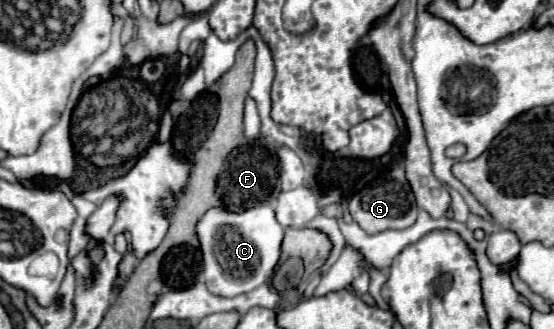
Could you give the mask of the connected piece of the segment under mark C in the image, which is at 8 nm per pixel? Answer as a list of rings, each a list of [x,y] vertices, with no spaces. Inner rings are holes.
[[[259,204],[241,212],[225,206],[209,208],[195,226],[201,254],[205,284],[215,296],[239,296],[267,282],[281,256],[285,228],[277,222],[271,204]]]

